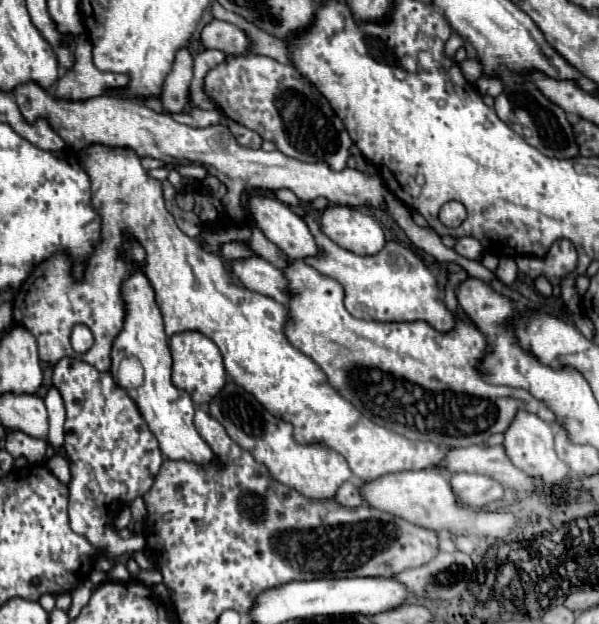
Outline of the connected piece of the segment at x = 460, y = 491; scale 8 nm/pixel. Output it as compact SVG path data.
M454 473L454 475L450 475L448 481L450 481L450 487L452 487L458 503L464 507L476 509L490 501L500 501L504 497L502 485L486 475Z

